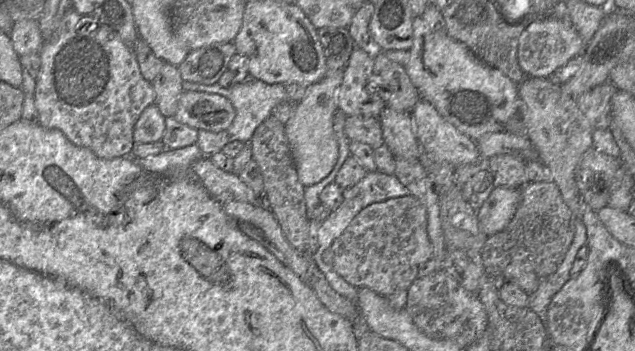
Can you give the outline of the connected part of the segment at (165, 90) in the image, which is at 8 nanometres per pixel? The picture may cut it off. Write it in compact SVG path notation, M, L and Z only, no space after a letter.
M164 62L152 82L156 92L155 104L165 118L174 117L183 92L183 80L177 66Z

